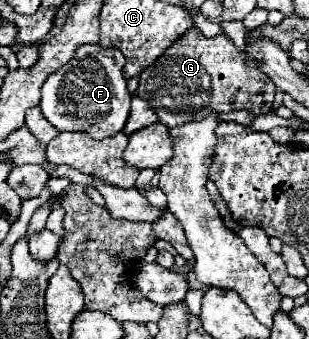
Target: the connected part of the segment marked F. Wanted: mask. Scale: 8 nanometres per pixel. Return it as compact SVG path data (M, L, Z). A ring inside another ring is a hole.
M81 46L75 58L51 74L41 88L41 110L59 132L85 132L95 140L119 134L125 128L131 110L131 94L123 76L125 56L119 50Z

